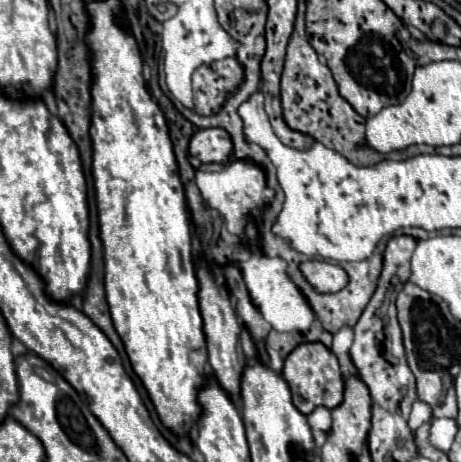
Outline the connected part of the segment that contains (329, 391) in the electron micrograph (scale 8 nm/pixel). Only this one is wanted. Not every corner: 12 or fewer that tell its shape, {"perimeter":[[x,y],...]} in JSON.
{"perimeter":[[302,343],[284,361],[292,401],[304,415],[342,403],[336,355]]}

